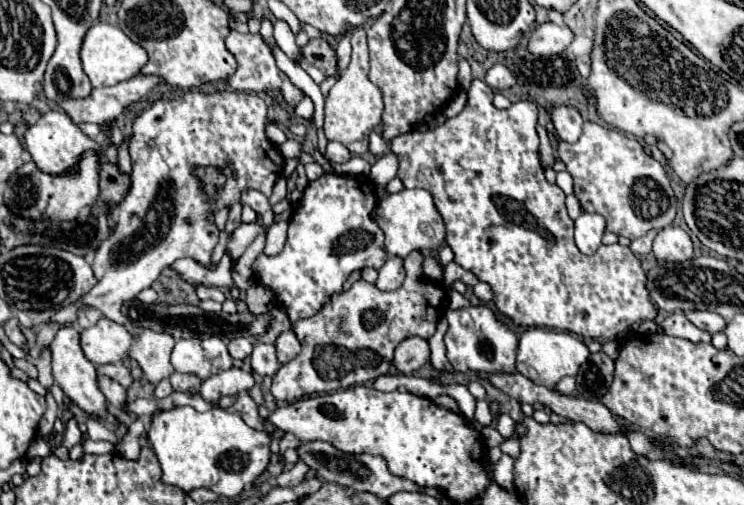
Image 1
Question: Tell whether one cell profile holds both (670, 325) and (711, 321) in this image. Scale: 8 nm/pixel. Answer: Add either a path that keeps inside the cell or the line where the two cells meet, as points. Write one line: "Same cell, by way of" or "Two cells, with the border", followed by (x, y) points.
Two cells, with the border (683, 311), (684, 316), (690, 322), (692, 322), (694, 326), (697, 326), (702, 330), (707, 330), (708, 332), (711, 332), (713, 335)

